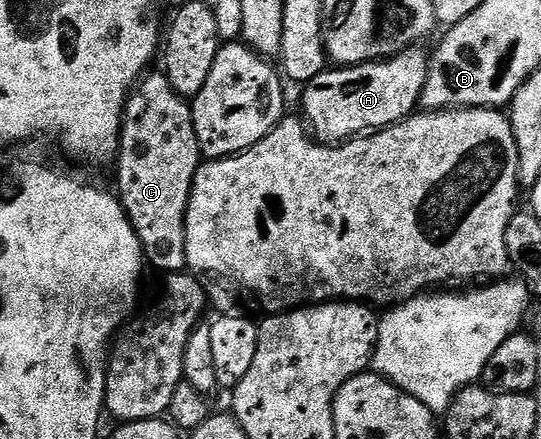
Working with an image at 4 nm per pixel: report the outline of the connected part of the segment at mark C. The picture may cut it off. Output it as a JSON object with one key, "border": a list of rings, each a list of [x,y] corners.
{"border":[[[147,72],[136,82],[123,109],[123,125],[119,127],[119,203],[125,208],[133,228],[143,245],[143,256],[164,275],[178,274],[188,269],[187,249],[185,248],[185,224],[187,209],[191,199],[191,189],[201,165],[199,141],[193,128],[191,102],[169,84],[166,74]]]}

